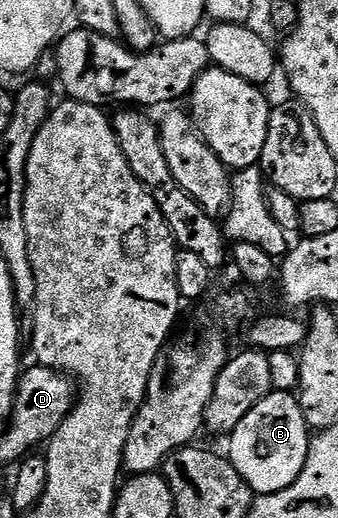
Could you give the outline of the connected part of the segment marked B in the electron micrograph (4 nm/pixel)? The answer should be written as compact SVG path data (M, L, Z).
M272 390L267 397L258 401L255 409L251 409L251 413L247 413L247 417L243 417L243 421L239 421L233 434L228 436L227 458L235 465L235 469L239 469L239 473L245 478L251 490L257 495L270 495L290 487L299 477L299 473L303 473L303 465L309 456L310 442L311 428L303 417L303 409L297 403L296 394Z

